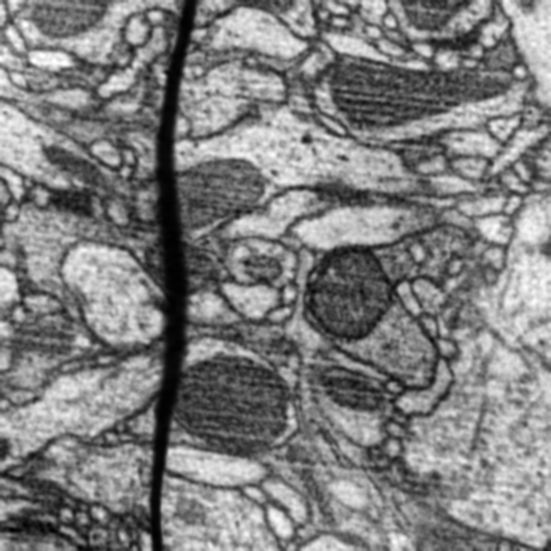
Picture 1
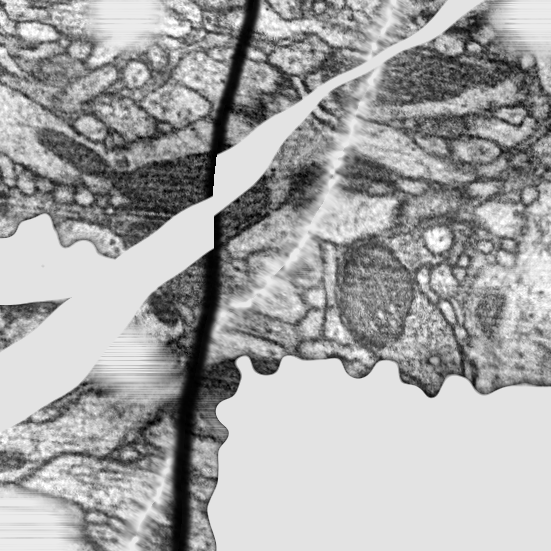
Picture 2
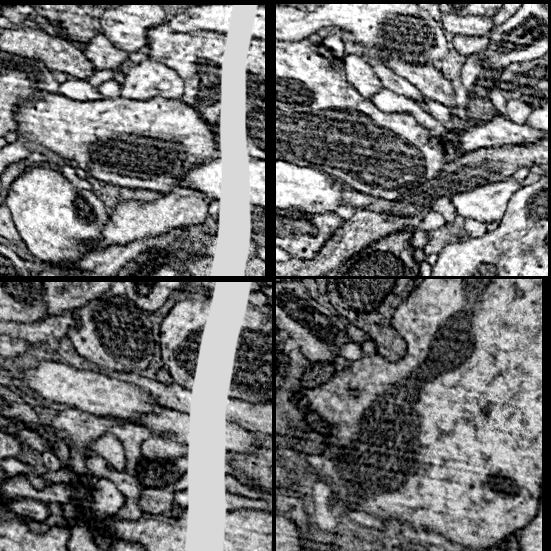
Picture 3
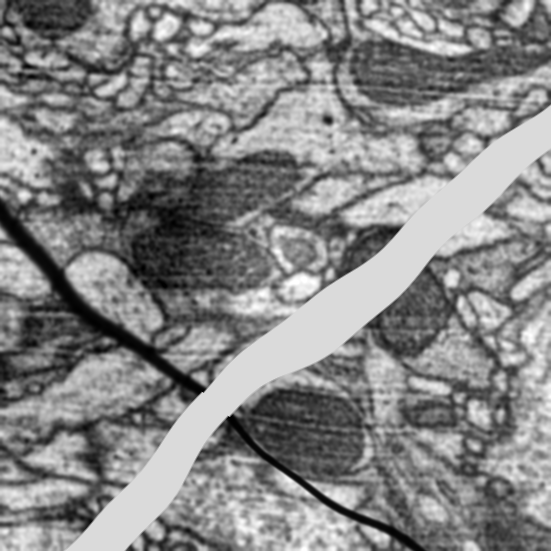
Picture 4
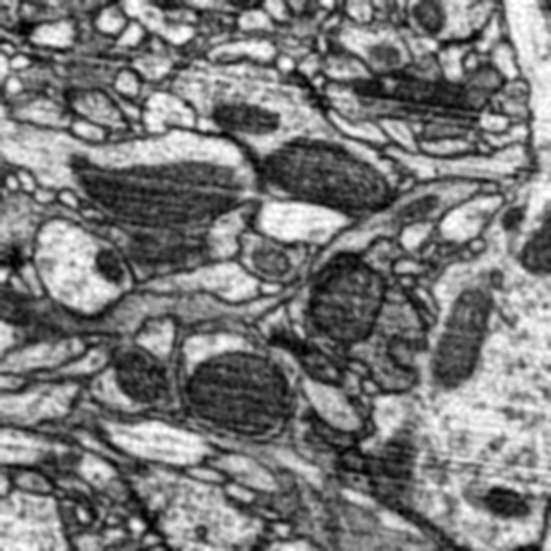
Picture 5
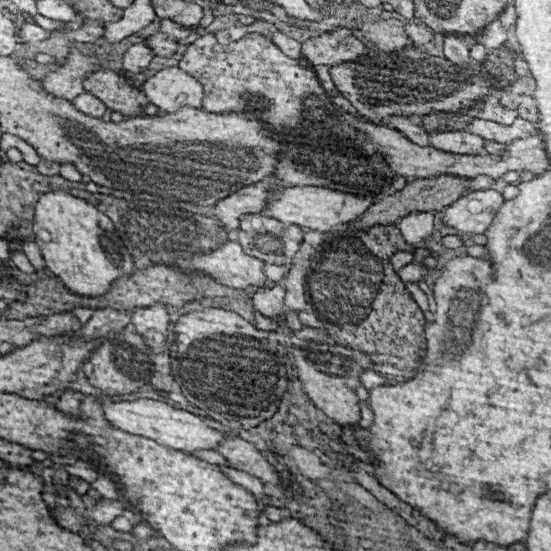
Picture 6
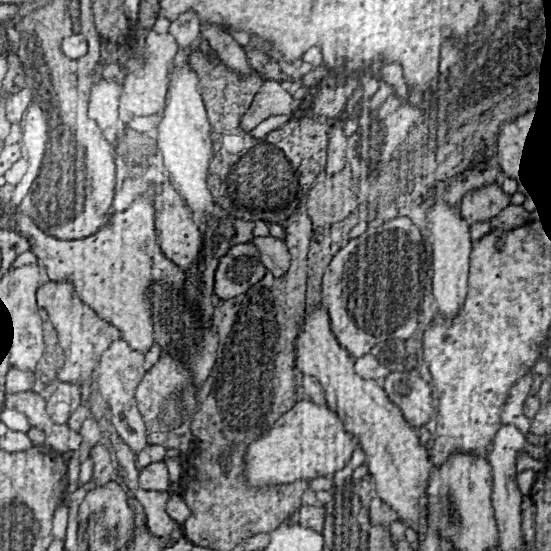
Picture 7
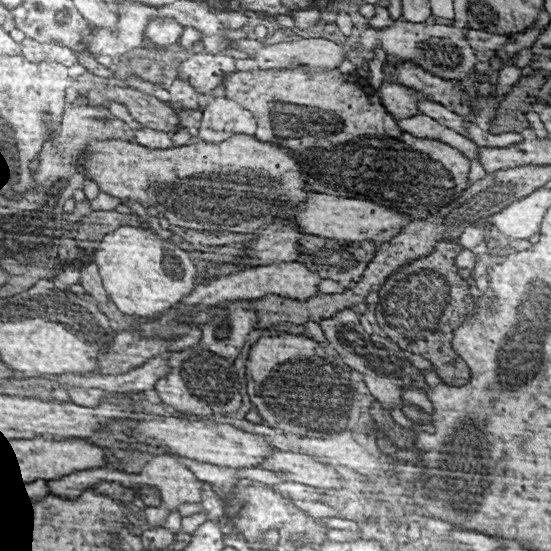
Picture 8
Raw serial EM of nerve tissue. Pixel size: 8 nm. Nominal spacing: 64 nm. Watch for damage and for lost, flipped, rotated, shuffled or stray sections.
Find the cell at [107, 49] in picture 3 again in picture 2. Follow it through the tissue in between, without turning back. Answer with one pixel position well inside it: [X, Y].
[137, 74]

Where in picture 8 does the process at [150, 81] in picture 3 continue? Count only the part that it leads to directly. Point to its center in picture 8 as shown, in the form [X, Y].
[221, 118]

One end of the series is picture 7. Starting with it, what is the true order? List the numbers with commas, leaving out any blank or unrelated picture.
7, 4, 1, 2, 6, 5, 8, 3

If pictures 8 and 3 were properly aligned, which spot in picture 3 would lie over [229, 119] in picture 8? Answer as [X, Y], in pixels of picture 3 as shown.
[157, 75]

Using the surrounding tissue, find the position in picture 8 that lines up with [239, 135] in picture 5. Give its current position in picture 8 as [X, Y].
[299, 136]

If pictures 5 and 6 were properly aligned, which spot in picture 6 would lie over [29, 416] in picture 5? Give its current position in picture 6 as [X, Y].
[20, 387]

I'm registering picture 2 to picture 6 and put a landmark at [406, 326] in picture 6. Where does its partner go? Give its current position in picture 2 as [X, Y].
[438, 339]

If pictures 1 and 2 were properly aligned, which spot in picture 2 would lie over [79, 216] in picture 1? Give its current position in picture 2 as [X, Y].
[67, 196]

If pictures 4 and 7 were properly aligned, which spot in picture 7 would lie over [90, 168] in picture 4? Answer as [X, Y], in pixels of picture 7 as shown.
[159, 480]

